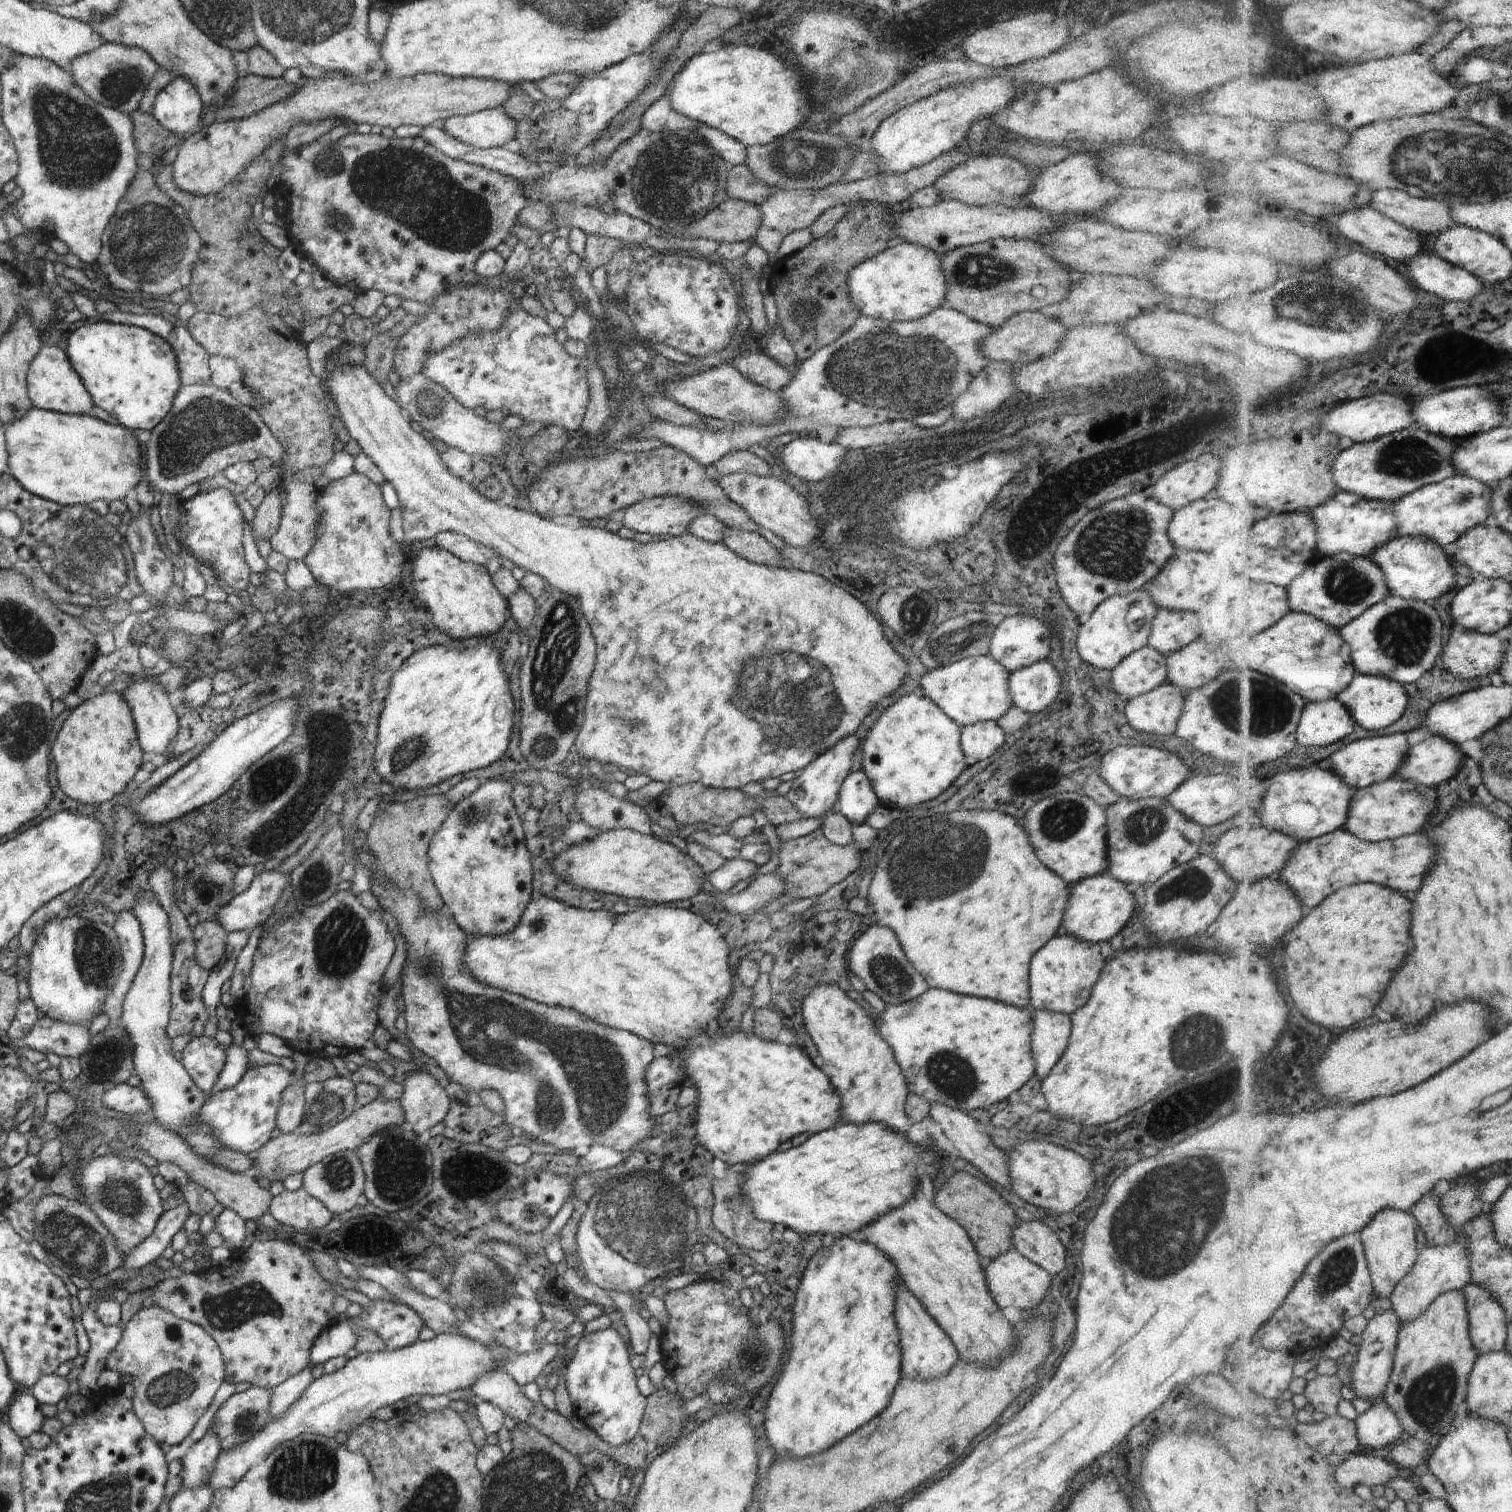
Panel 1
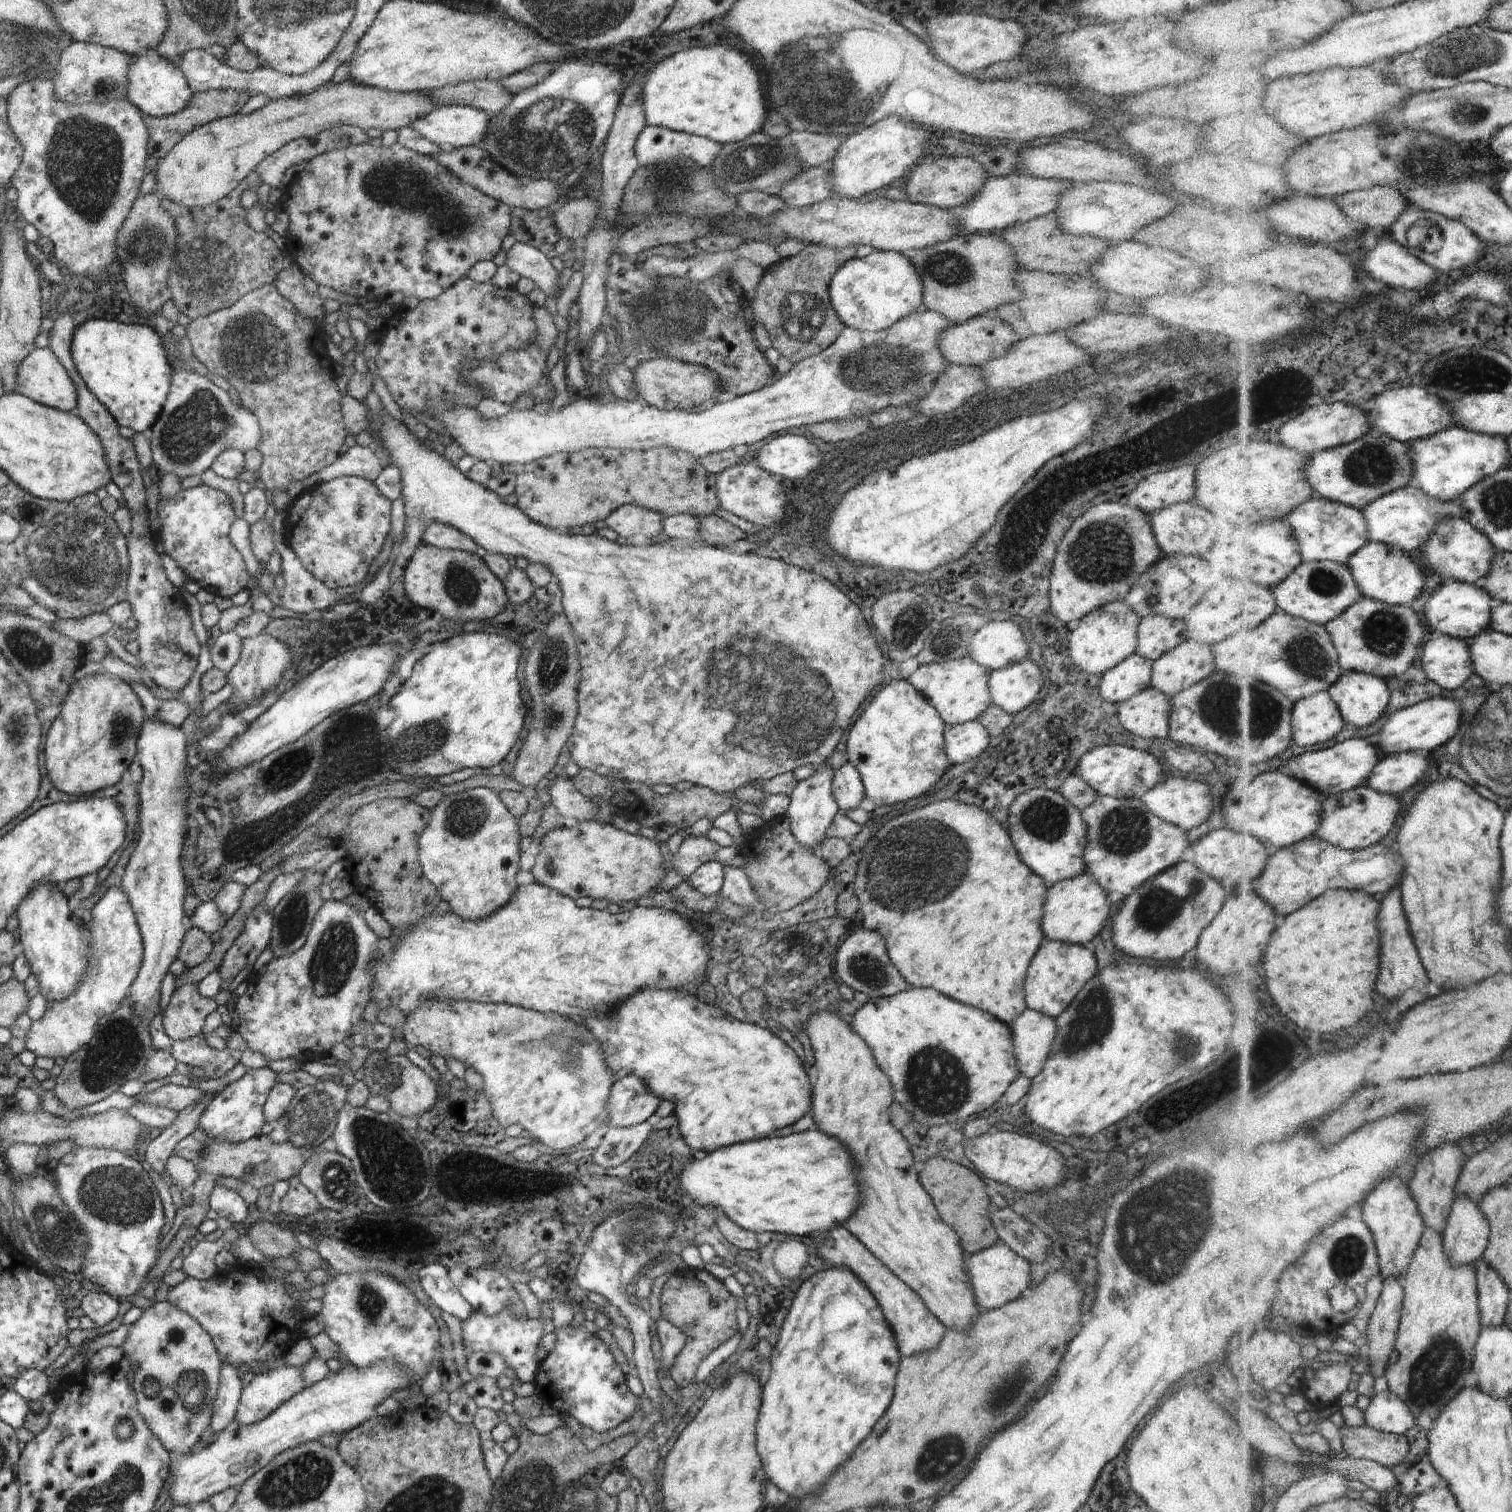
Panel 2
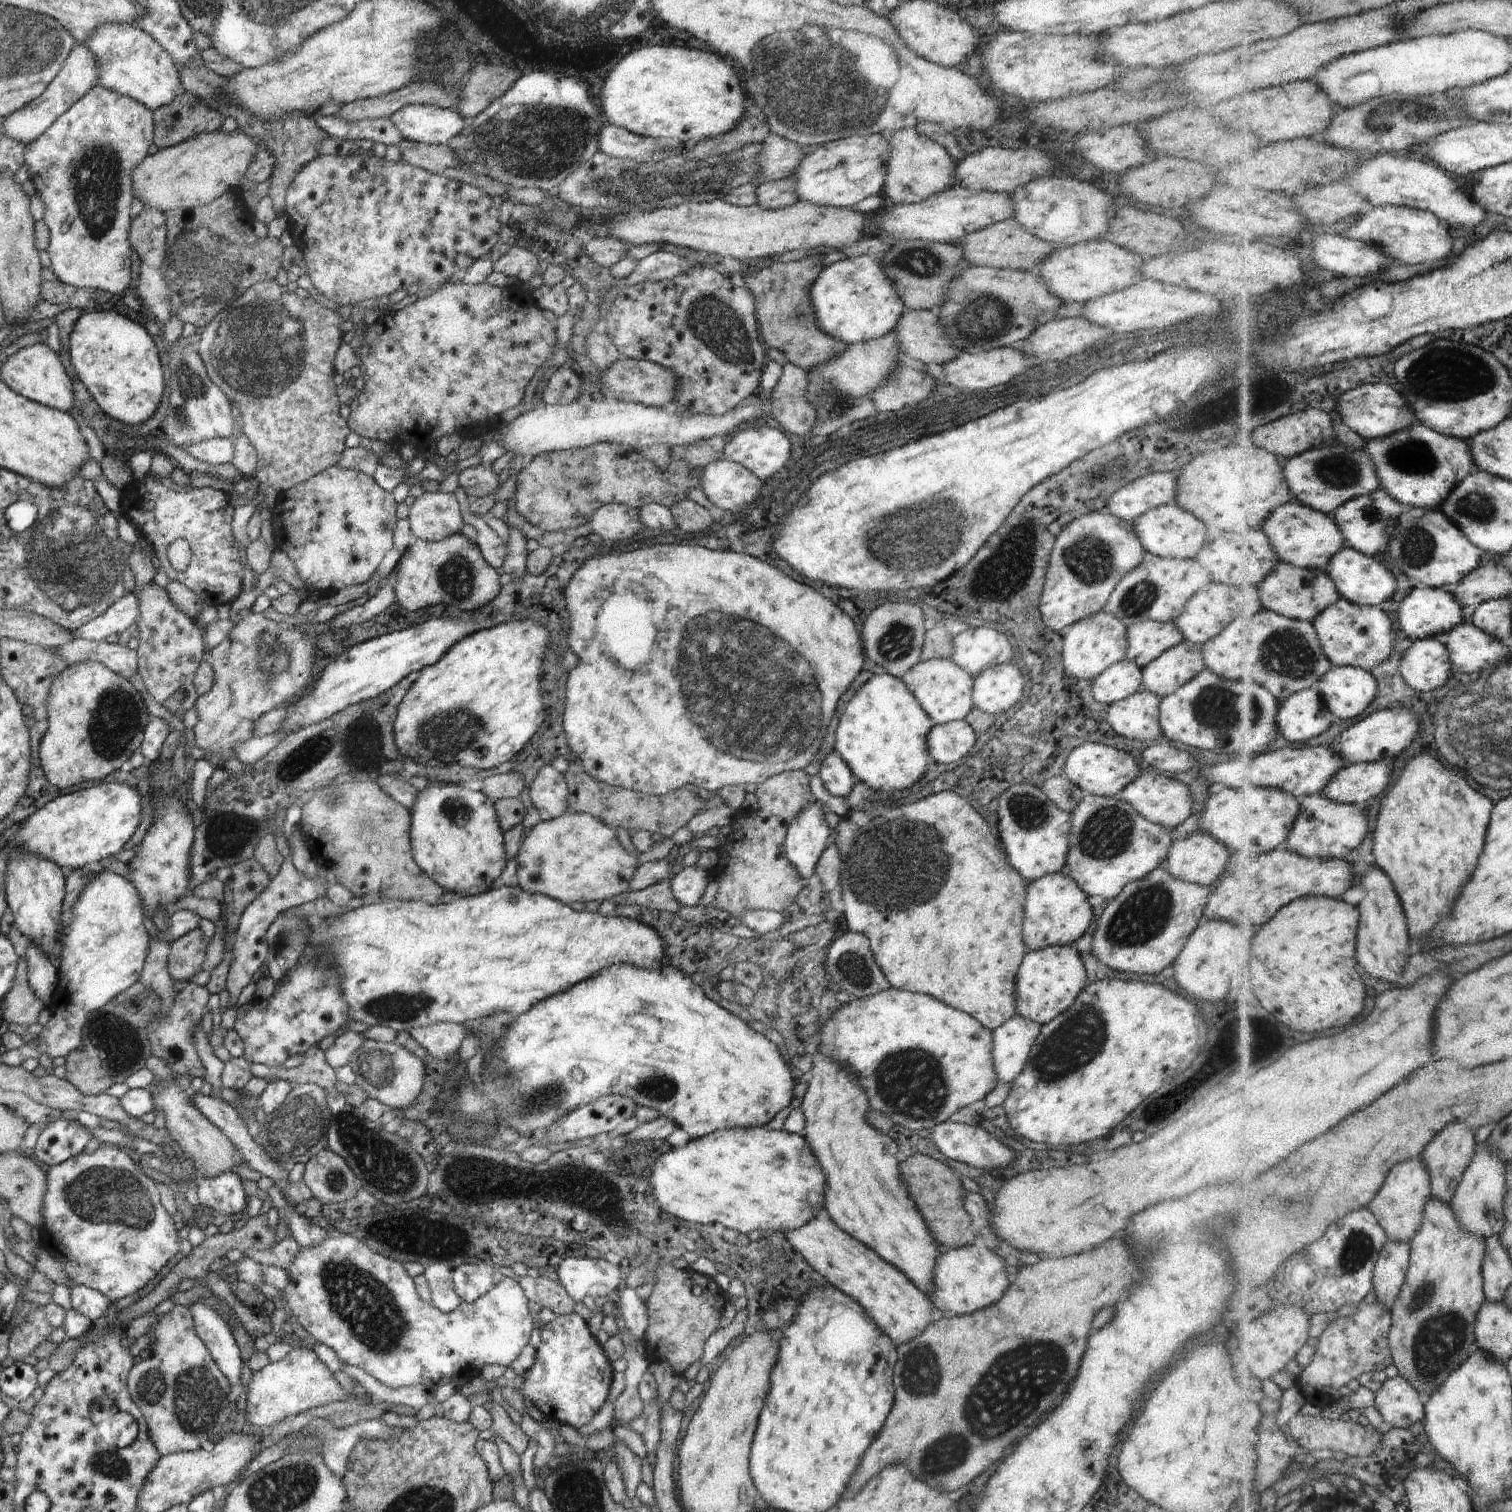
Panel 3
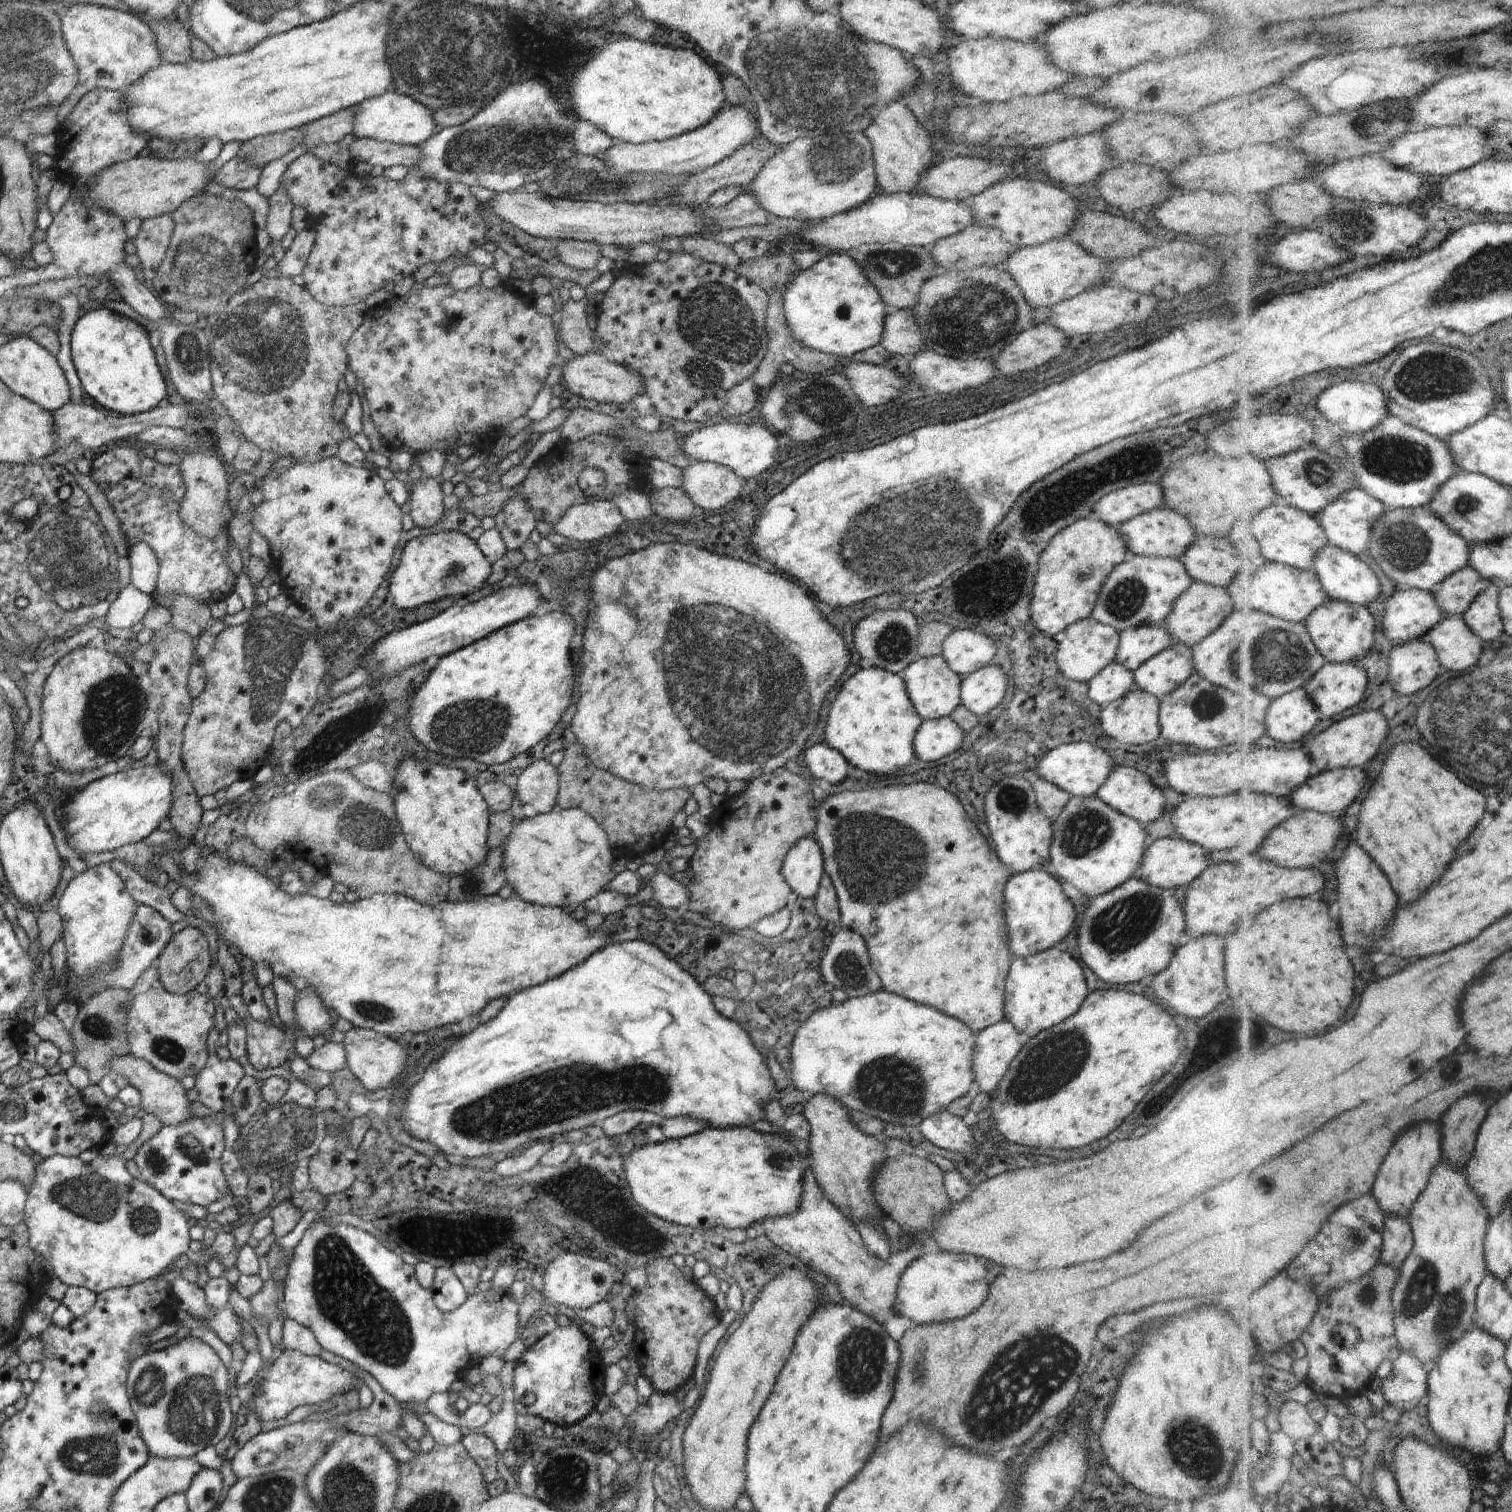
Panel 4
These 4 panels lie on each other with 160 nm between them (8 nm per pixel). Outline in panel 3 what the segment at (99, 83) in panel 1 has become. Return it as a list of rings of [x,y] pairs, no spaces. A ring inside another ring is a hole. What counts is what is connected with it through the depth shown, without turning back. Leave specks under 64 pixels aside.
[[[84,43],[76,44],[70,50],[70,56],[66,62],[62,64],[62,70],[58,72],[55,80],[50,82],[46,91],[26,107],[4,117],[4,122],[2,122],[4,134],[18,144],[22,142],[28,146],[28,144],[36,142],[64,112],[67,112],[72,105],[81,100],[84,94],[90,91],[90,88],[98,85],[98,76],[100,76],[100,70],[98,70],[98,62],[94,62],[94,54],[84,46]]]

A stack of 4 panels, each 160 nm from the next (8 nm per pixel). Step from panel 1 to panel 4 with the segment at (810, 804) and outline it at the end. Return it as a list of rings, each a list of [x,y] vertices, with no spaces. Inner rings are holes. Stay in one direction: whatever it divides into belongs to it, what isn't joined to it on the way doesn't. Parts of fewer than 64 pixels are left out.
[[[814,835],[798,840],[783,862],[782,877],[788,888],[804,900],[814,899],[824,874],[822,852]]]

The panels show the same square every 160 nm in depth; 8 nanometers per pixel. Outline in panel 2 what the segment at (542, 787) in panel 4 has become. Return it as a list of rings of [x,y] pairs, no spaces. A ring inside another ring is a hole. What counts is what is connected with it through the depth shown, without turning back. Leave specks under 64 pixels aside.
[[[567,777],[556,778],[548,788],[548,796],[553,808],[565,819],[577,821],[598,821],[599,806],[584,798]]]

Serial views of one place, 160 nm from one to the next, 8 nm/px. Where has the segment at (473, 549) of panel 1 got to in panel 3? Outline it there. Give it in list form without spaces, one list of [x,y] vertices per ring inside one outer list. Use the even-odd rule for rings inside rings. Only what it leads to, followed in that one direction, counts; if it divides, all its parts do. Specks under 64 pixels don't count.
[[[424,492],[410,506],[411,532],[418,540],[440,541],[461,534],[464,520],[455,492],[449,494]]]

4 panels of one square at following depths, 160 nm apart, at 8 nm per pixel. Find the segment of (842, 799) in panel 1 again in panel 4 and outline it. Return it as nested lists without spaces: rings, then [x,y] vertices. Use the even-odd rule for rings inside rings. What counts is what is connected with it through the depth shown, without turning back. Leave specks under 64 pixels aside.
[[[825,742],[810,746],[800,757],[804,759],[815,779],[836,784],[853,774],[849,763]]]

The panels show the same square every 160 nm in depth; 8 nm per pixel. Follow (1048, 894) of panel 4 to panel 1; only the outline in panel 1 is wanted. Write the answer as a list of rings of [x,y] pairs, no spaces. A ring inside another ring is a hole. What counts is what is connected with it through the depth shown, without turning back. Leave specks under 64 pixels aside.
[[[1106,873],[1070,885],[1070,896],[1066,900],[1066,908],[1062,910],[1061,933],[1088,944],[1099,944],[1114,938],[1134,914],[1135,901],[1131,890],[1131,887],[1124,886]]]

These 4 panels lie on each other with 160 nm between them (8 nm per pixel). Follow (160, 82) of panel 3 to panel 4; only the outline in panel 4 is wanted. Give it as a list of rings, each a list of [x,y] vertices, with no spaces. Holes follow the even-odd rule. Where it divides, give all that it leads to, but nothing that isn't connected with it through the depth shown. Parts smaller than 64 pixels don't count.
[[[75,3],[66,11],[60,12],[60,30],[66,48],[78,66],[80,78],[74,92],[56,110],[56,118],[60,124],[88,92],[96,89],[126,92],[146,72],[160,66],[156,36],[153,36],[145,22],[132,13],[101,5]]]

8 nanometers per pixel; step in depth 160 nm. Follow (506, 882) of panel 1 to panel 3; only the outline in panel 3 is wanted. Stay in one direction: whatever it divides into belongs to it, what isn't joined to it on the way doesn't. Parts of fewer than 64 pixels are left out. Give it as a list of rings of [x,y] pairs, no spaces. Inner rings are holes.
[[[432,780],[428,788],[418,790],[416,802],[409,809],[412,859],[445,891],[468,894],[475,887],[488,891],[494,880],[503,878],[506,848],[495,802],[477,788],[451,783],[437,785]]]

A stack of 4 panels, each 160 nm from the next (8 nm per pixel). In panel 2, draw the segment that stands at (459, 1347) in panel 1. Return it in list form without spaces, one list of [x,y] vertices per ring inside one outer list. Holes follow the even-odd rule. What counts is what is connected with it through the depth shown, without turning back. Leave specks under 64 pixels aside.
[[[394,1360],[392,1362],[374,1362],[370,1368],[358,1368],[352,1364],[342,1368],[340,1372],[331,1373],[314,1385],[304,1388],[296,1396],[290,1398],[285,1404],[282,1404],[270,1416],[264,1418],[261,1422],[245,1426],[240,1424],[236,1418],[230,1420],[230,1424],[218,1434],[218,1440],[204,1448],[202,1452],[177,1455],[170,1454],[168,1476],[164,1480],[164,1485],[169,1482],[170,1500],[174,1506],[192,1507],[198,1502],[207,1501],[212,1496],[227,1490],[228,1488],[244,1485],[258,1470],[268,1465],[278,1454],[286,1450],[298,1447],[309,1441],[316,1441],[322,1434],[344,1434],[350,1432],[364,1424],[375,1414],[374,1408],[384,1400],[392,1397],[400,1389],[406,1389],[411,1384],[410,1378],[406,1378],[406,1370],[400,1368],[400,1364]]]

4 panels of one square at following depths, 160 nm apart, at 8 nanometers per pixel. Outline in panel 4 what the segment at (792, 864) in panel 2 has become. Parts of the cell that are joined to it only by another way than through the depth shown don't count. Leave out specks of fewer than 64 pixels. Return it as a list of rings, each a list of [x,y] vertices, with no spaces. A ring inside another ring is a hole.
[[[785,767],[754,778],[740,795],[725,797],[722,804],[715,808],[711,830],[698,838],[696,852],[690,858],[694,876],[686,881],[686,908],[700,913],[720,927],[727,926],[736,930],[747,929],[762,918],[785,908],[792,890],[782,877],[783,862],[790,848],[798,844],[798,840],[814,835],[816,814],[820,809],[820,803],[816,799],[809,788],[809,782],[802,776],[792,774]]]

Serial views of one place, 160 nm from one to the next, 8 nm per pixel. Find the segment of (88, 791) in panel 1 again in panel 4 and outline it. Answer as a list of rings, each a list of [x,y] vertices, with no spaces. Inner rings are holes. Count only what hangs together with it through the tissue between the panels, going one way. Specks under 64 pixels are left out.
[[[85,644],[59,658],[46,675],[42,688],[40,739],[57,768],[75,773],[79,778],[84,771],[91,775],[103,764],[129,755],[132,744],[142,732],[144,725],[141,721],[147,702],[145,694],[139,688],[139,679],[118,654],[110,652],[104,646],[100,648]]]

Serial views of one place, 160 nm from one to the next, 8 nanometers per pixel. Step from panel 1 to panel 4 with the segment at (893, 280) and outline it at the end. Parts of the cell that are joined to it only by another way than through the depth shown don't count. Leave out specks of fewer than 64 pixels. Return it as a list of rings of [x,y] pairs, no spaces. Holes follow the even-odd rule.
[[[833,252],[823,253],[822,258],[816,264],[790,276],[790,282],[782,290],[782,308],[786,326],[798,344],[804,348],[846,360],[880,343],[887,314],[886,304],[882,302],[876,288],[866,280],[858,264],[844,254]]]

